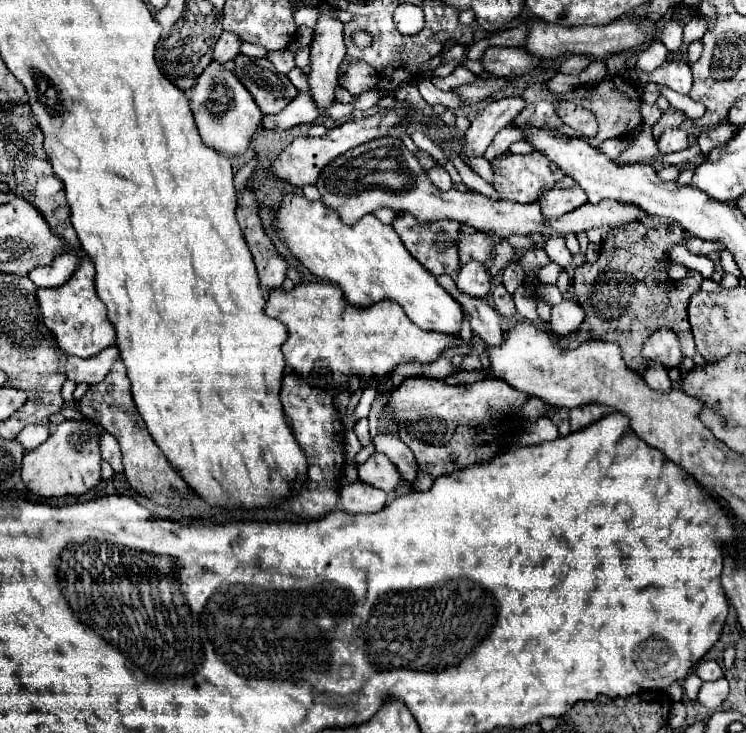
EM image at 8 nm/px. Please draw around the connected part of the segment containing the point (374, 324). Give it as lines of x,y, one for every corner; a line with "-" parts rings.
303,283
303,285
295,285
295,289
289,293
285,293
283,289
273,289
269,293
265,313
273,319
283,321
285,327
289,329
289,339
283,345
285,363
303,379
307,379
313,387
321,387
321,389
325,389
327,385
331,387
341,385
353,375
365,381
383,379
385,375
391,375
397,365
403,365
403,363
427,365
437,361
447,349
463,345
459,337
419,329
415,323
407,319
407,315
395,301
387,299
387,301
379,301
377,305
355,307
345,301
343,291
333,283

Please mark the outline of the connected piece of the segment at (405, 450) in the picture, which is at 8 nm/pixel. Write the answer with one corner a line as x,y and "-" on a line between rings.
381,433
373,437
373,447
377,453
383,453
391,459
391,463
395,463
395,467
399,469
401,477
409,483
415,481
417,475
417,463
415,457
411,453
411,449
399,439
399,435
395,433

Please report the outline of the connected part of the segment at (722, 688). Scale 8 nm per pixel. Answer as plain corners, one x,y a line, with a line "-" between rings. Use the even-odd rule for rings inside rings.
721,677
721,679
713,681
713,683
703,683
701,689
699,689
697,701
701,705
705,705
707,709
715,711
715,709
719,709
725,703
727,695
729,695
729,685
727,685
727,679

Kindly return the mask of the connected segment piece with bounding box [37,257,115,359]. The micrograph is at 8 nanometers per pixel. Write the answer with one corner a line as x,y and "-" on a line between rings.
83,257
73,277
55,289
37,289
37,301
43,315
43,323
55,335
57,345
67,353
81,359
89,359
115,343
115,329
107,319
107,309
95,293
95,269
91,259

